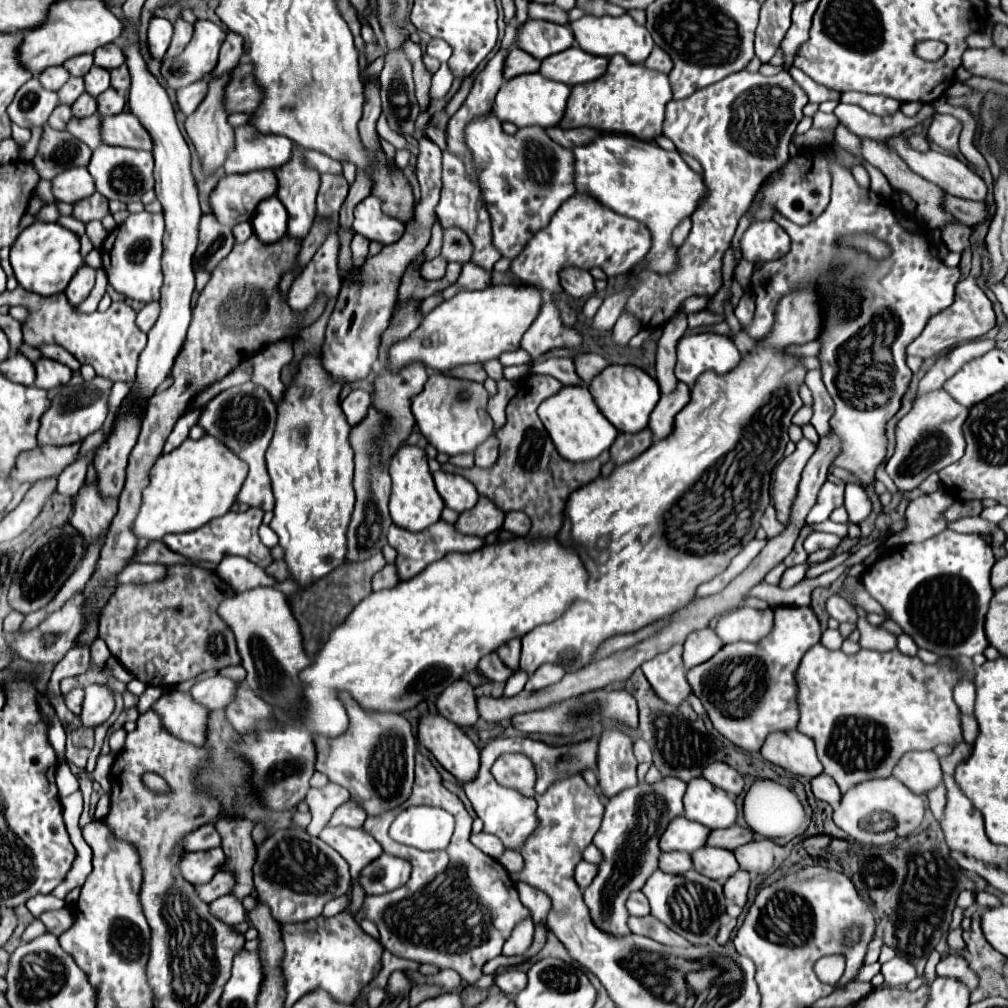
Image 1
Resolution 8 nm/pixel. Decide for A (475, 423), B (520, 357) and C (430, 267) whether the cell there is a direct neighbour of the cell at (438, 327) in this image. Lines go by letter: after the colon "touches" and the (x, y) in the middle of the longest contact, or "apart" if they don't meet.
A: touches (438, 371)
B: touches (507, 351)
C: apart

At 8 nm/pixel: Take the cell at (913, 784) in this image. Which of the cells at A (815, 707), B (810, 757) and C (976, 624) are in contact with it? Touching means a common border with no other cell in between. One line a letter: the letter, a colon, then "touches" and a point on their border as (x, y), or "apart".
A: touches (908, 752)
B: apart
C: apart

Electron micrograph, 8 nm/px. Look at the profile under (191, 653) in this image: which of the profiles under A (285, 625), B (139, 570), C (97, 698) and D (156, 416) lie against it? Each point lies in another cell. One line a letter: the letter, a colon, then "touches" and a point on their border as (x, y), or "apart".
A: touches (229, 626)
B: touches (145, 582)
C: apart
D: touches (107, 602)

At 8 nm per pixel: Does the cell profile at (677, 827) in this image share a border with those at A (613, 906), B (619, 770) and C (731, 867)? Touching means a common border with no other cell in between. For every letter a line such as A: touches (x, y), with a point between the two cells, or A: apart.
A: touches (665, 829)
B: apart
C: touches (698, 848)

